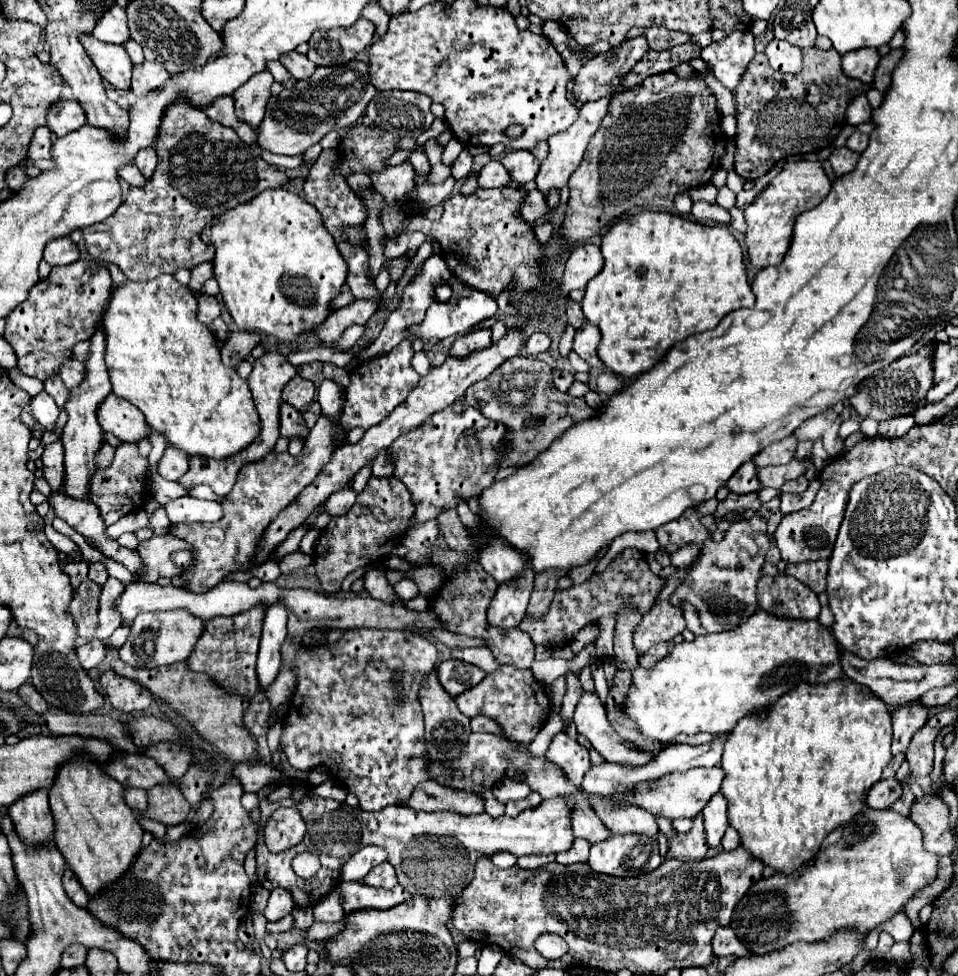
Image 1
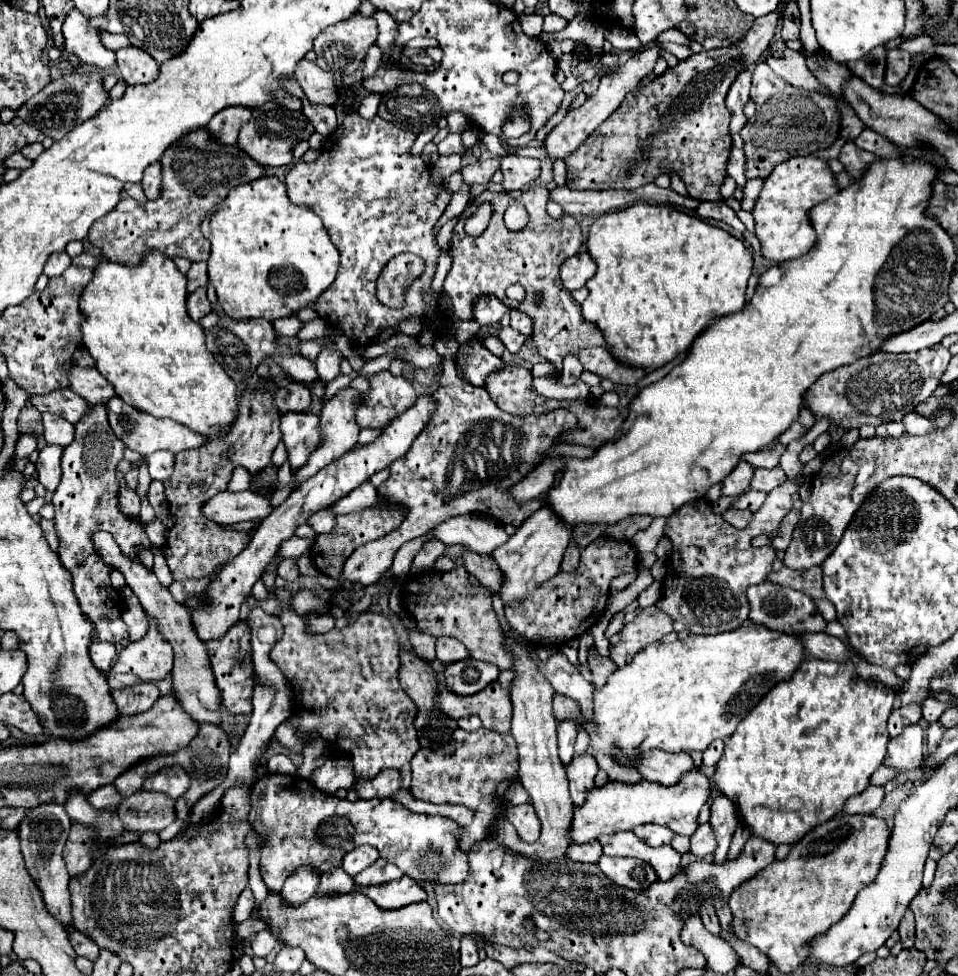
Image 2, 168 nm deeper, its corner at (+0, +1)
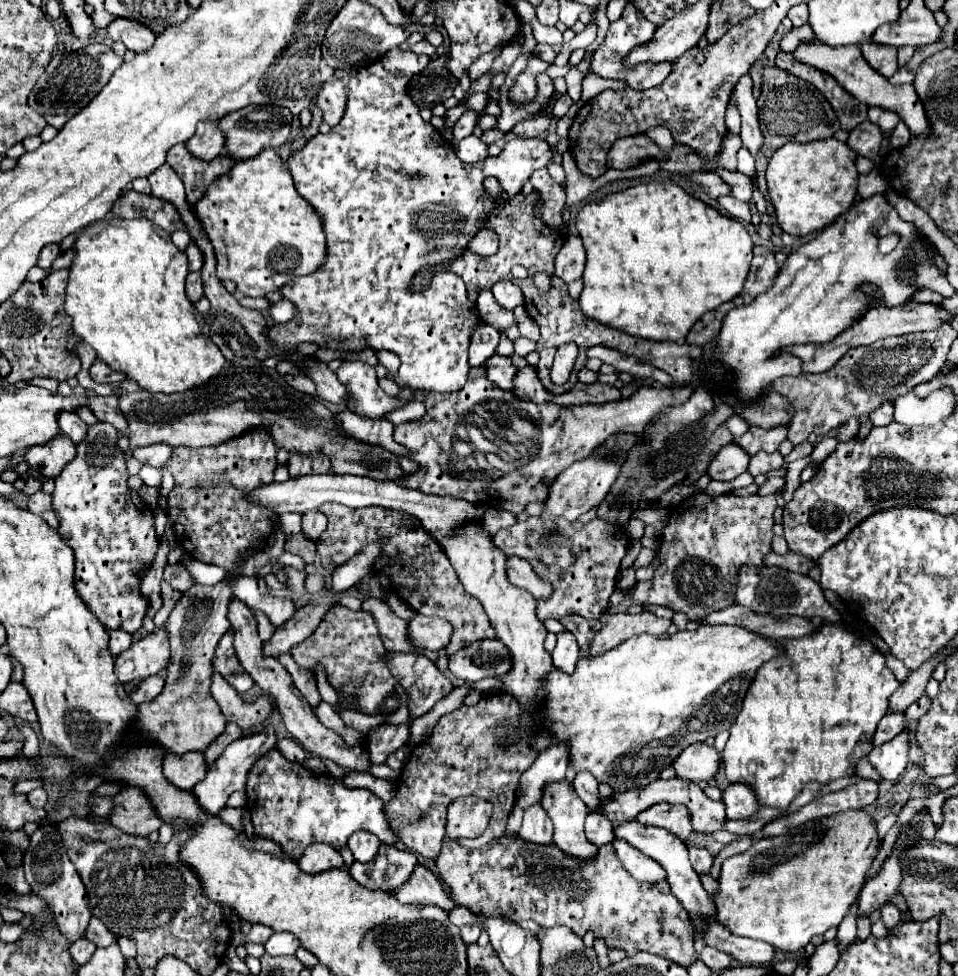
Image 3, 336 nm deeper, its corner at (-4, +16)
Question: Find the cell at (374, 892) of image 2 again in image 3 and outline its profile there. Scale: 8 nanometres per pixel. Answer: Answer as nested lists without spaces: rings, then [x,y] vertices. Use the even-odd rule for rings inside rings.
[[[417,864],[417,868],[413,870],[409,884],[405,884],[405,888],[401,888],[401,892],[395,892],[395,896],[399,902],[411,904],[411,906],[435,904],[435,906],[443,908],[445,912],[451,912],[455,908],[453,898],[443,890],[439,878],[421,864]]]

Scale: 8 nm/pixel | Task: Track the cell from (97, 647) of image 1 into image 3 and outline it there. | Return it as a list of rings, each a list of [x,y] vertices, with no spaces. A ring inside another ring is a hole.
[[[109,632],[109,636],[111,636],[109,650],[111,650],[113,656],[119,656],[127,648],[131,648],[131,644],[133,644],[133,636],[127,634],[127,632]]]

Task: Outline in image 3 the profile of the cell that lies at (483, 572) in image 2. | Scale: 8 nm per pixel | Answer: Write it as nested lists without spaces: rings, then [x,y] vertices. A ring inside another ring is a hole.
[[[509,556],[507,560],[507,576],[511,580],[511,584],[519,586],[519,588],[525,588],[527,592],[531,592],[537,600],[545,600],[551,596],[553,592],[553,586],[545,580],[541,580],[531,564],[523,558],[517,558],[517,556]]]

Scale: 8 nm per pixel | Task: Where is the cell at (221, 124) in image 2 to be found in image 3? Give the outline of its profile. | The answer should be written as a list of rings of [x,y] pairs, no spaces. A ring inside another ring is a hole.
[[[213,120],[213,124],[197,124],[193,138],[185,142],[189,154],[199,160],[213,160],[221,156],[221,144],[225,144],[225,138],[217,132],[217,120]]]

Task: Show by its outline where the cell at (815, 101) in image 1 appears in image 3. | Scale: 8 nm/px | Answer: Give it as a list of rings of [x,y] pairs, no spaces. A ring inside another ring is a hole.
[[[767,66],[763,70],[763,90],[757,100],[761,130],[765,130],[765,148],[761,148],[761,156],[755,160],[757,166],[757,182],[759,190],[767,192],[765,184],[765,168],[769,164],[771,154],[787,142],[813,142],[831,138],[839,130],[839,120],[831,108],[831,104],[805,80],[783,72],[775,66]]]

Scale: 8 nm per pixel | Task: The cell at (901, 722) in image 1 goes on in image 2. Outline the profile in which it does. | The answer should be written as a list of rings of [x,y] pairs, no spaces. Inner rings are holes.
[[[921,725],[905,727],[905,731],[899,737],[889,741],[885,765],[899,769],[899,773],[915,769],[917,763],[921,763],[923,739],[925,739],[925,731]]]

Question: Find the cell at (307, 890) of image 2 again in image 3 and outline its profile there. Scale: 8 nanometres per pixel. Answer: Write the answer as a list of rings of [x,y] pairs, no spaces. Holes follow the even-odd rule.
[[[311,844],[305,850],[305,856],[301,856],[299,860],[299,868],[307,874],[319,874],[341,866],[343,866],[343,856],[339,854],[339,850],[329,848],[327,844]]]

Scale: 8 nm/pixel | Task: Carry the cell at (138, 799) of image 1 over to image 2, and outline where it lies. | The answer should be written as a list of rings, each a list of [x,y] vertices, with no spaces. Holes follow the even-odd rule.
[[[115,785],[99,787],[89,795],[89,803],[93,803],[95,807],[117,807],[121,801],[123,801],[123,797]]]

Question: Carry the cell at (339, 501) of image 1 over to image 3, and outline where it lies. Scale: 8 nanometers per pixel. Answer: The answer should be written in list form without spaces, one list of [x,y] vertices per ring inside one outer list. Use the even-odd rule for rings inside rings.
[[[309,510],[309,512],[303,514],[301,528],[303,528],[305,538],[309,538],[311,542],[317,542],[317,538],[319,538],[319,536],[323,534],[323,530],[327,528],[327,520],[325,520],[323,512],[319,512],[319,510]]]

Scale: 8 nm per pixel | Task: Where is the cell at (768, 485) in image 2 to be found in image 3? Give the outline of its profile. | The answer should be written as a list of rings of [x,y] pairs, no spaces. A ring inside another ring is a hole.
[[[757,452],[751,460],[749,460],[749,466],[747,466],[747,472],[751,476],[759,476],[759,474],[767,474],[769,470],[775,470],[775,468],[781,468],[783,466],[783,456],[779,452],[773,452],[773,454],[767,454],[767,452]]]

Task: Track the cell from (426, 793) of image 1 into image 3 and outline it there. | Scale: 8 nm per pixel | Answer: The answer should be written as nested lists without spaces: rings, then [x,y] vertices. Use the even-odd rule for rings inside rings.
[[[237,598],[229,600],[229,612],[227,612],[227,618],[231,622],[231,628],[235,630],[235,642],[233,642],[233,648],[235,648],[235,654],[243,666],[243,670],[253,678],[253,682],[265,692],[269,694],[271,698],[275,698],[275,704],[285,720],[285,726],[287,730],[301,742],[301,746],[315,754],[315,756],[321,756],[321,758],[329,758],[333,762],[337,762],[339,766],[343,768],[349,768],[349,770],[357,770],[357,772],[365,772],[369,770],[369,754],[365,748],[361,746],[355,746],[355,748],[349,748],[345,746],[345,742],[341,740],[339,734],[335,734],[333,730],[325,728],[317,716],[313,714],[311,706],[307,704],[307,700],[303,698],[303,694],[293,686],[293,680],[291,680],[291,674],[279,664],[279,660],[273,660],[273,658],[267,658],[267,656],[261,656],[261,638],[257,634],[257,622],[255,618],[251,616],[251,610]]]

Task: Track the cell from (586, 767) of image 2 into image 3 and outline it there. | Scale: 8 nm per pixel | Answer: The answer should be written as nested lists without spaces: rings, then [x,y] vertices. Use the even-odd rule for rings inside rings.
[[[579,772],[575,776],[573,782],[575,792],[579,794],[579,798],[585,802],[585,806],[589,810],[595,810],[599,804],[599,794],[597,794],[597,780],[593,780],[593,776],[589,776],[589,772]]]

